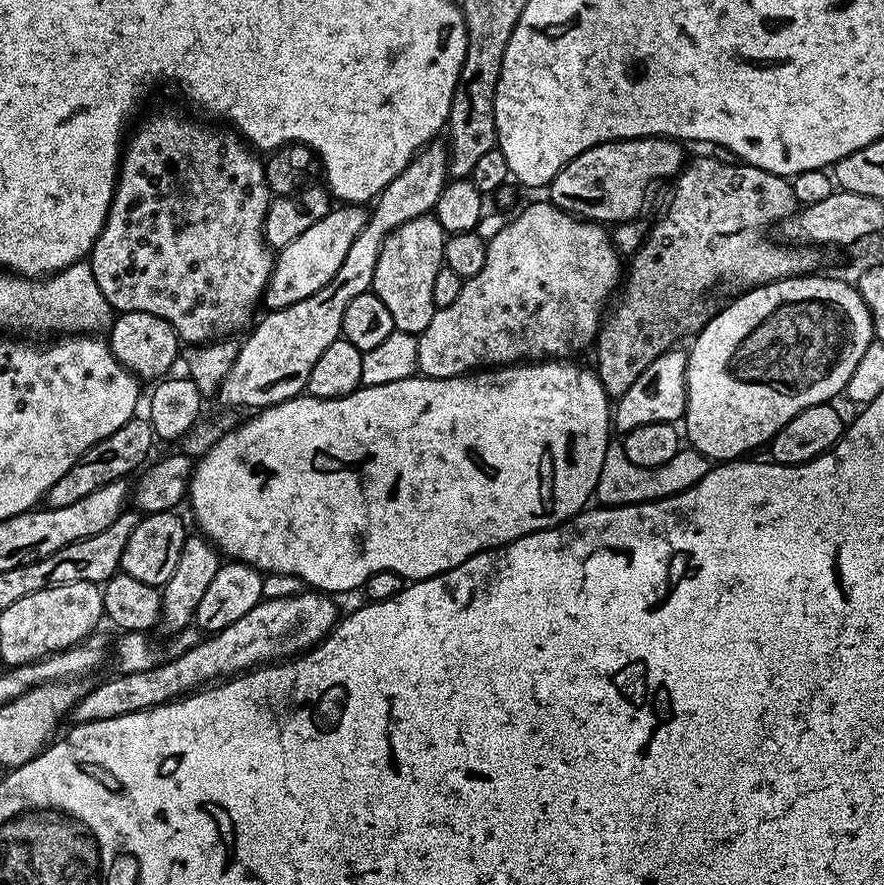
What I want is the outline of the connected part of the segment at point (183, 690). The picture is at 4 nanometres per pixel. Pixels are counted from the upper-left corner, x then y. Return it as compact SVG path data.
M303 590L297 596L276 596L261 600L254 610L249 610L238 622L230 622L220 632L205 635L199 644L188 650L186 654L165 659L150 670L142 670L134 674L125 672L113 675L113 680L104 680L97 688L89 687L80 697L70 716L76 724L86 722L98 722L106 718L122 718L122 714L134 714L145 712L147 708L156 708L159 704L168 704L172 700L179 700L188 693L203 689L213 682L223 681L225 678L241 675L253 668L267 666L277 662L283 662L289 658L295 658L321 644L338 623L336 616L336 604L331 595L319 590Z

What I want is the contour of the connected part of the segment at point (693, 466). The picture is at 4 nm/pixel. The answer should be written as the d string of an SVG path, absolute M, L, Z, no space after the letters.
M612 442L606 450L606 458L602 458L602 474L598 474L594 496L604 506L665 500L667 496L673 496L697 484L706 475L709 467L710 461L707 456L703 456L691 446L684 446L678 454L674 454L674 458L670 458L670 462L662 466L639 468L634 466L634 462L630 462L630 458L626 458L623 443Z

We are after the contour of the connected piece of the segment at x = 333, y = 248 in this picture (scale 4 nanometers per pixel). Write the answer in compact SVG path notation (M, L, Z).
M359 204L336 206L326 214L326 218L322 218L322 222L314 222L306 234L298 234L294 242L279 249L274 256L268 288L264 291L263 307L266 306L268 310L285 308L322 290L322 286L326 286L326 282L338 274L338 266L342 266L350 251L350 242L358 238L367 221L368 212Z

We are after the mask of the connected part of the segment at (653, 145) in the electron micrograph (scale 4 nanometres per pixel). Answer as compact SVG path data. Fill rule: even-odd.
M639 136L637 140L611 140L605 144L594 146L578 158L574 158L547 185L547 199L554 207L579 216L582 220L599 222L605 226L615 225L621 220L634 220L641 215L644 208L644 191L655 180L675 177L686 163L685 145L679 140L669 140L666 136Z

